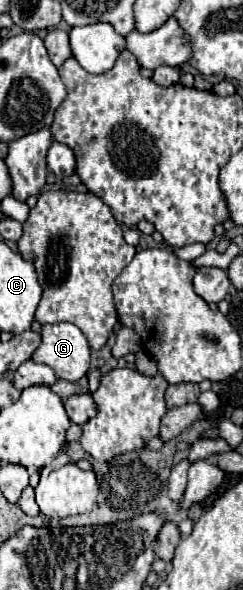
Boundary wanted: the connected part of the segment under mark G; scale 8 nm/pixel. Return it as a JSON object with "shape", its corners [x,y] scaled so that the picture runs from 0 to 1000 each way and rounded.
{"shape":[[[185,549],[169,556],[169,583],[128,610],[210,620],[243,644],[317,647],[366,627],[374,590],[309,549]]]}

